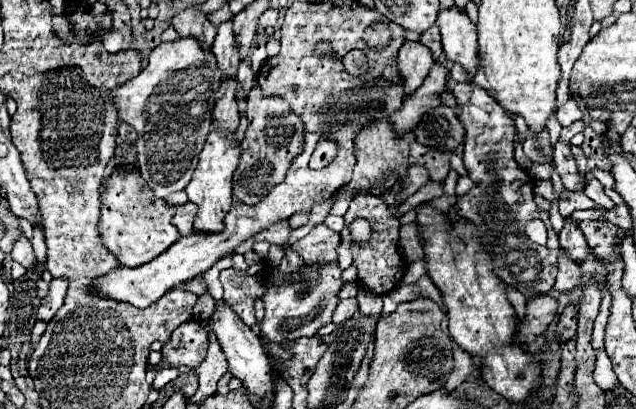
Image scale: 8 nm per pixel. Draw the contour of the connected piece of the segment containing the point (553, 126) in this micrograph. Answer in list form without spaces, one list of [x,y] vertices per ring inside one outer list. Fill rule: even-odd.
[[[552,113],[550,115],[550,121],[546,121],[546,129],[548,129],[548,133],[550,133],[550,145],[554,147],[556,145],[556,141],[558,141],[558,135],[560,135],[560,123],[556,121],[556,113]]]

